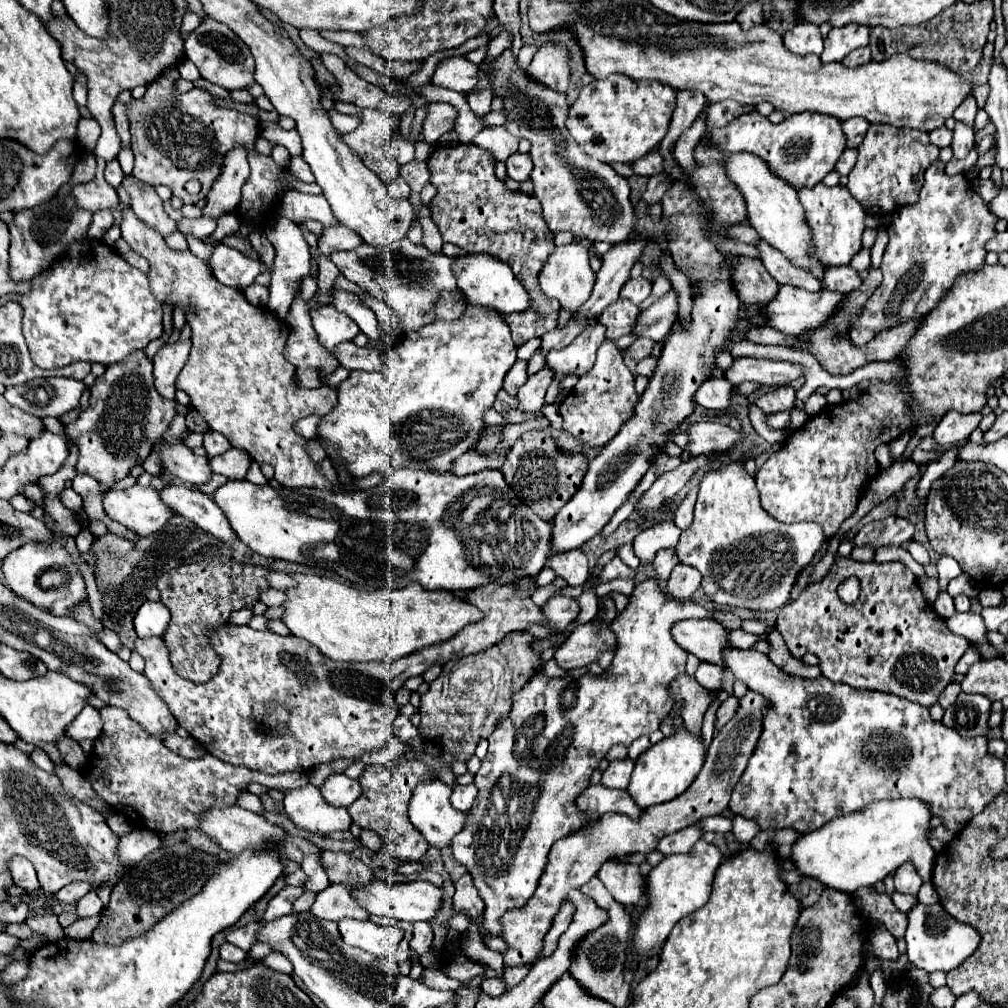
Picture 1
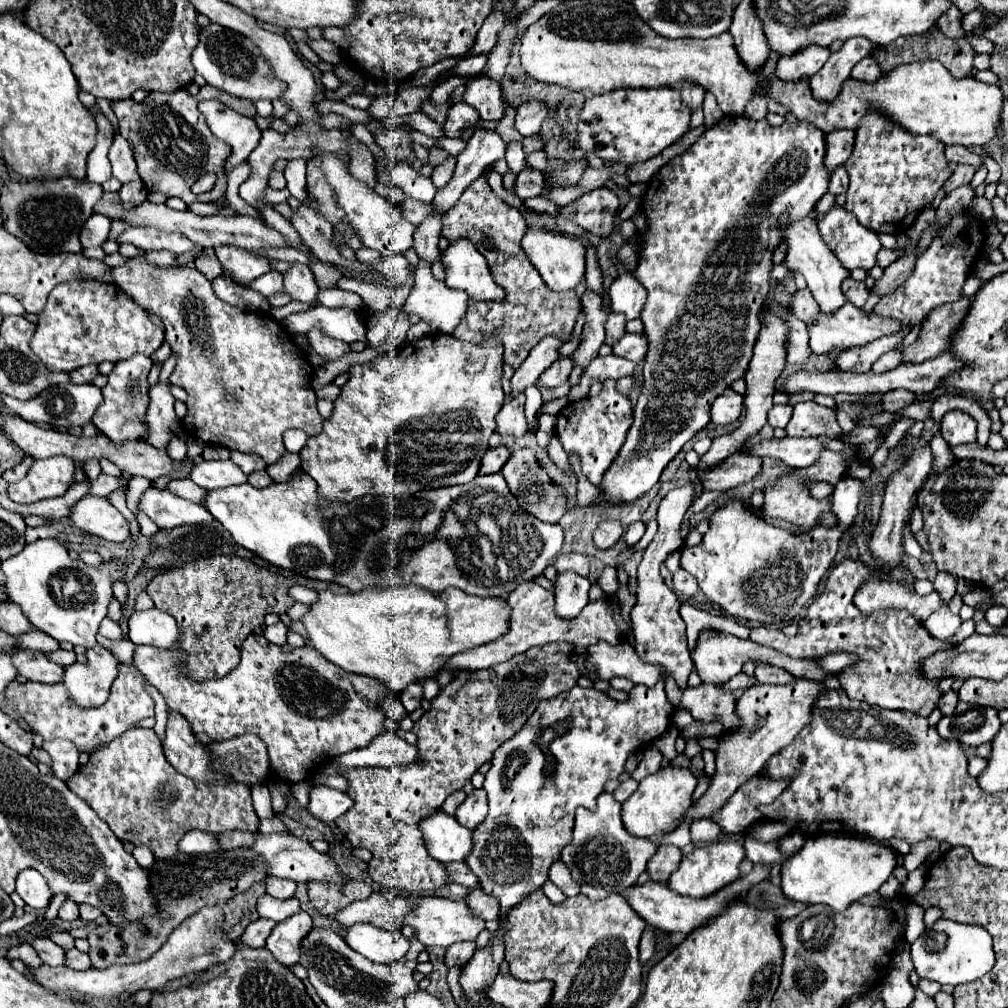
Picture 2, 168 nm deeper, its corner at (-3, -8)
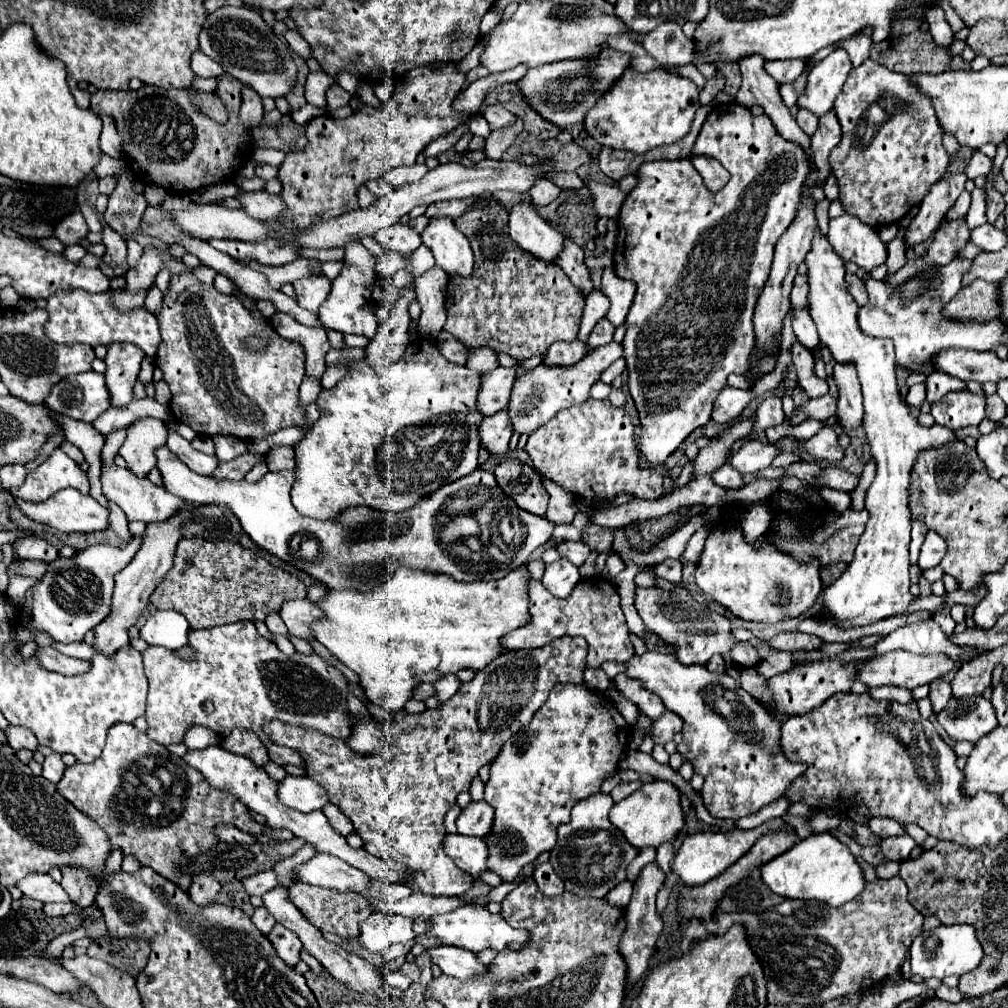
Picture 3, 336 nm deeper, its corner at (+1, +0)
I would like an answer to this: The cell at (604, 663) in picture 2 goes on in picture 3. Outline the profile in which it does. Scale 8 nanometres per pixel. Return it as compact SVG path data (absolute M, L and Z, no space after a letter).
M657 651L633 657L625 665L629 677L639 679L663 699L669 711L683 719L683 741L677 751L705 779L701 797L711 817L737 821L757 813L783 797L791 781L805 771L805 763L791 763L781 755L781 723L773 721L769 711L727 673L711 673L703 665L683 665L675 655Z

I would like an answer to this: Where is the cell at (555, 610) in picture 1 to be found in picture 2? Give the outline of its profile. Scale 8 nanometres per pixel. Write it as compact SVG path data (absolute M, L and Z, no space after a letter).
M573 571L559 573L555 581L555 613L565 619L577 617L589 603L589 587L591 583L587 577L581 577Z

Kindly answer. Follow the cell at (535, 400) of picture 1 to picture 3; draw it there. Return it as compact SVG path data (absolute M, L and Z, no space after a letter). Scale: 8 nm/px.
M581 339L577 341L557 341L549 347L547 355L543 357L545 365L575 365L577 361L581 361L581 357L585 357L587 353L587 345L583 345Z

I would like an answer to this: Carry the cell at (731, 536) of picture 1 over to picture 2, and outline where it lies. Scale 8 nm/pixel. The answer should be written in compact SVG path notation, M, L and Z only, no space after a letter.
M844 477L835 486L833 493L833 512L837 516L838 524L831 528L813 529L803 535L801 533L793 535L785 529L773 527L767 521L763 521L759 515L755 515L745 501L731 499L709 515L709 529L703 535L701 543L695 547L685 547L681 551L681 567L691 575L695 575L707 599L717 603L731 617L747 619L753 623L765 623L765 625L795 619L809 605L807 601L813 601L821 577L827 573L827 569L835 559L837 543L841 535L853 525L858 514L858 504L865 494L866 489L860 480Z

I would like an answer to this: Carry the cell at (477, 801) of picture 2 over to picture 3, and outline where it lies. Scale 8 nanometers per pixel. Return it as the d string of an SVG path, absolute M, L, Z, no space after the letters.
M471 801L469 807L461 811L457 819L457 829L459 833L473 837L489 835L489 829L493 829L493 809L485 801Z

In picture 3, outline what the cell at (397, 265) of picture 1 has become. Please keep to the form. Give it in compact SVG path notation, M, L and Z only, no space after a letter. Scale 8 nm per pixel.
M251 191L237 195L241 209L249 213L253 219L277 219L285 211L285 203L279 195L271 195L267 191Z

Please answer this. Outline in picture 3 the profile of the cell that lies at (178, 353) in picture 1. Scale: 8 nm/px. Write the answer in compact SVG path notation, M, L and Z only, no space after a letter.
M151 417L139 419L129 427L127 439L121 445L119 455L125 459L127 469L131 473L145 479L157 463L153 451L165 445L165 439L167 439L167 427L163 421Z

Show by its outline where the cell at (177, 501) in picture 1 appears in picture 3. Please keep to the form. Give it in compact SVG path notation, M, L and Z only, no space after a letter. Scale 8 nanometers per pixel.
M117 465L101 467L101 487L103 487L103 495L109 497L109 501L117 503L125 511L129 521L143 521L143 523L165 521L173 513L177 513L177 509L183 505L183 499L173 497L171 493L167 493L167 489L153 485L149 479L139 479L129 469Z

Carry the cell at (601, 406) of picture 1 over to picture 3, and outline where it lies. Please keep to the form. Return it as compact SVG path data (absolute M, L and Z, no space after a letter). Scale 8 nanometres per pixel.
M589 399L583 405L561 411L547 425L529 435L525 445L533 467L543 479L551 479L573 497L597 507L621 493L637 499L659 499L663 495L663 473L659 467L641 465L635 425L625 409L613 407L609 401Z

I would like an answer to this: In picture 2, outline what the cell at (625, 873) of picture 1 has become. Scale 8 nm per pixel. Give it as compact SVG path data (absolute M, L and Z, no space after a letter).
M769 865L763 867L763 869L753 869L749 875L733 881L731 885L723 887L719 893L715 893L713 897L707 897L707 899L691 899L691 897L683 897L683 895L677 895L673 893L665 883L655 883L655 881L647 881L645 885L631 885L629 889L623 889L621 895L629 901L631 909L643 919L647 921L651 927L657 927L657 929L663 929L663 931L681 931L681 933L689 933L693 929L697 929L699 925L707 923L709 919L717 917L725 905L737 897L743 897L753 885L761 883L765 877L769 875Z

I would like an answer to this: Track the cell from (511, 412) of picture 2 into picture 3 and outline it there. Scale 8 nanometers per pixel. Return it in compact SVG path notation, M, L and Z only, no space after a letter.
M507 411L495 413L493 417L487 417L481 421L481 427L479 427L481 447L487 449L491 455L507 453L507 445L509 445L511 435L513 435L513 431L509 425Z

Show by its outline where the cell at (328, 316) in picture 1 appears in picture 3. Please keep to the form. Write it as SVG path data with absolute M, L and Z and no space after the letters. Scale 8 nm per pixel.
M353 241L345 247L345 261L343 261L343 271L337 275L333 281L333 289L327 297L327 301L319 309L319 319L327 329L339 331L339 333L355 333L355 335L365 335L369 339L375 337L377 333L377 319L375 319L375 303L371 297L371 285L377 279L375 273L375 257L359 243Z

